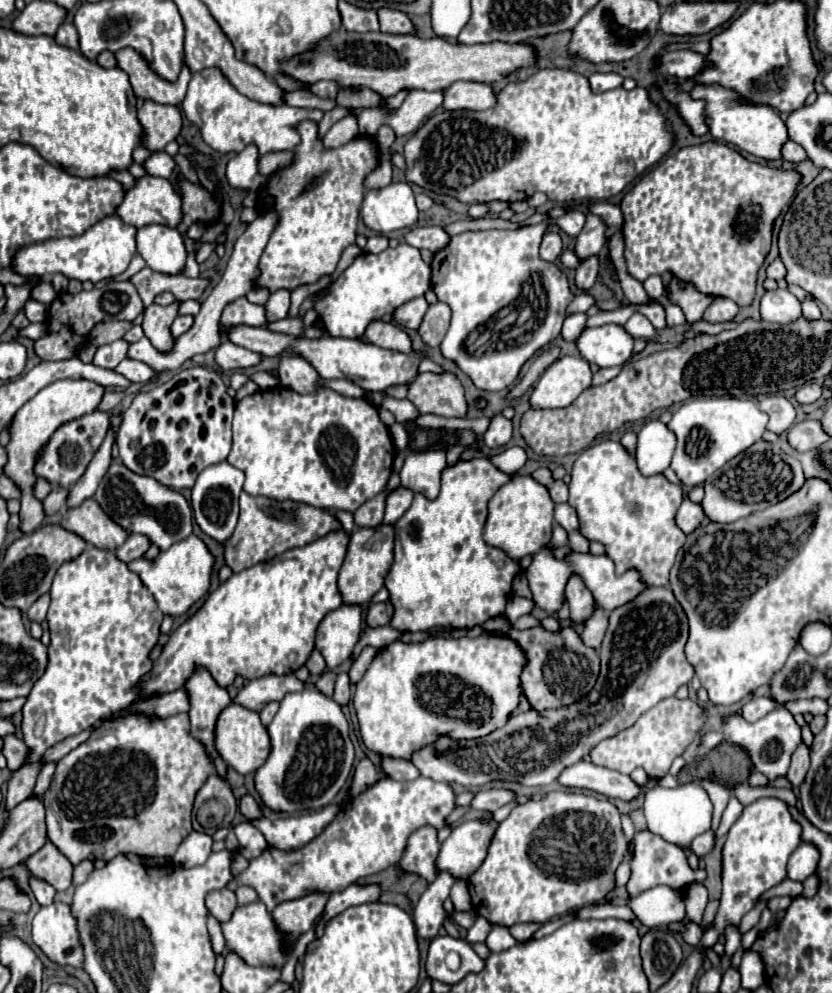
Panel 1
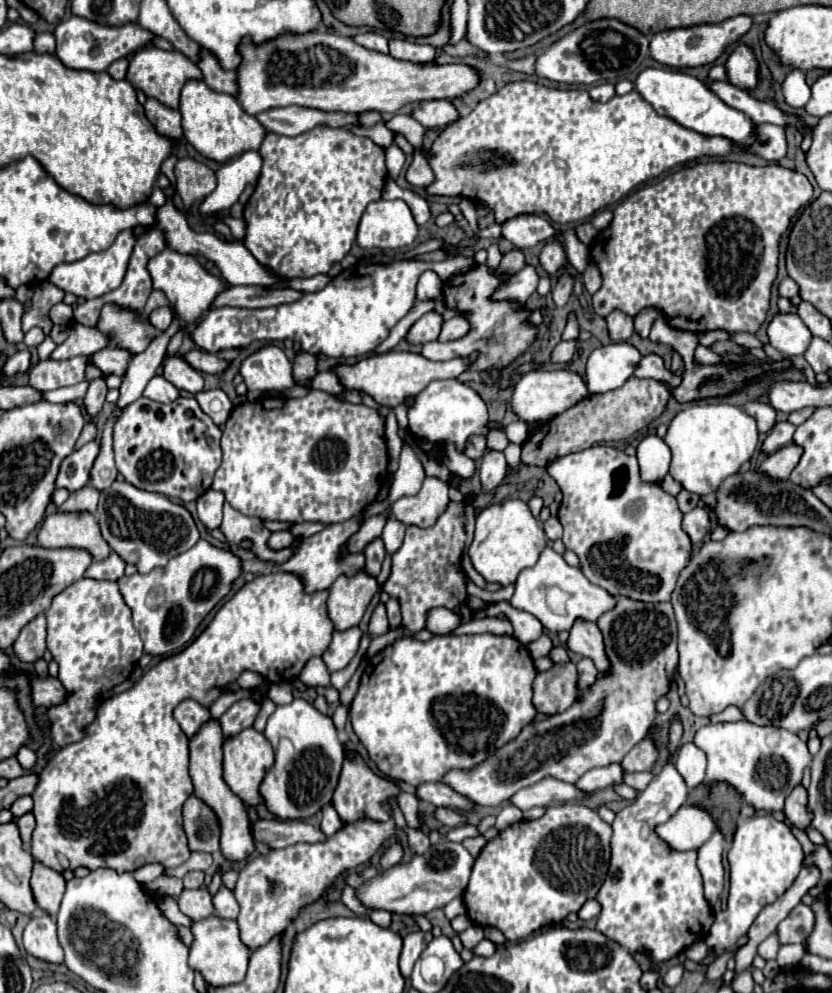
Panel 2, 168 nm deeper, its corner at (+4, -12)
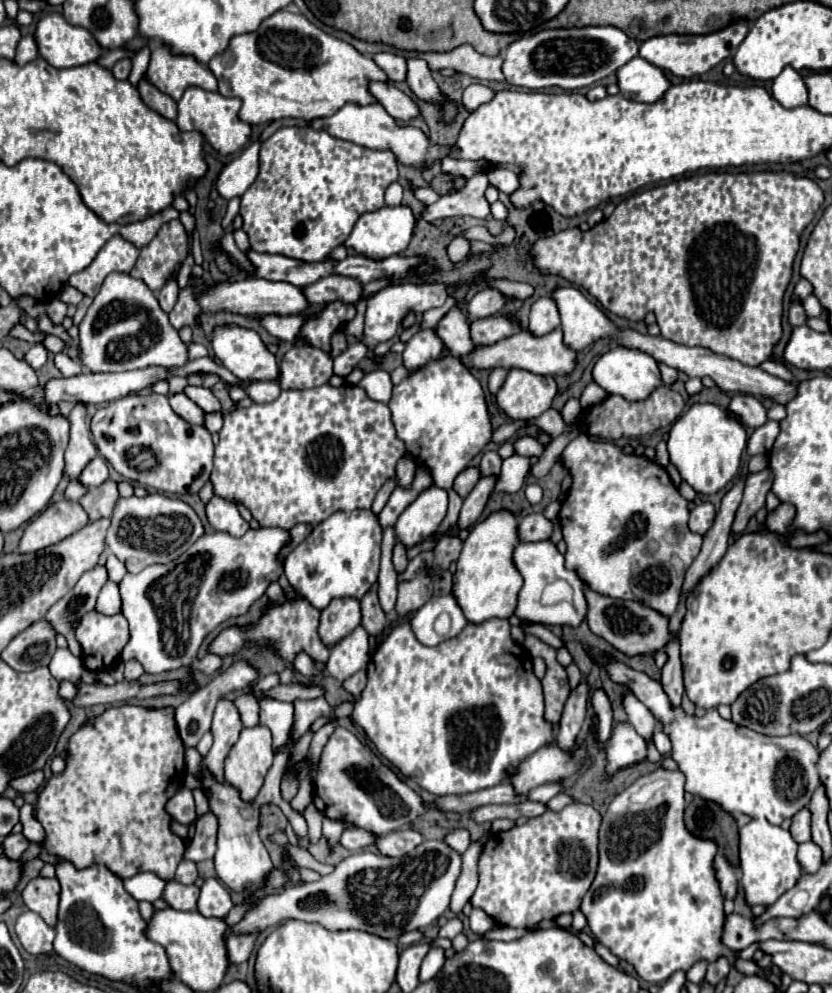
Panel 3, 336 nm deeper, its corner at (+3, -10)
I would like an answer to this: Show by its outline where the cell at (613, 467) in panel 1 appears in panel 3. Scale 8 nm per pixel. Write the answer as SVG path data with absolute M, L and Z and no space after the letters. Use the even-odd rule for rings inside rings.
M579 434L567 444L567 448L561 454L561 464L573 478L573 484L559 512L563 540L567 542L565 552L567 568L577 570L585 584L599 594L641 602L665 616L677 612L685 572L689 564L695 560L697 552L701 550L703 536L693 534L687 528L689 520L687 500L677 492L665 468L651 462L645 456L625 454L621 446L609 442L593 442L585 434Z

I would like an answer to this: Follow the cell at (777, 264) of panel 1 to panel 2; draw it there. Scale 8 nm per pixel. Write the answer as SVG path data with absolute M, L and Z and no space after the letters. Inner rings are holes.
M786 278L786 280L782 280L782 284L780 284L780 296L784 296L784 298L794 298L794 296L798 296L798 284L792 280L792 278Z

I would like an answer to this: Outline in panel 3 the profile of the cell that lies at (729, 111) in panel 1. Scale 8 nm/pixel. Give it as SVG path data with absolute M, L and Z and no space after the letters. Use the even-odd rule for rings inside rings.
M633 58L629 64L617 70L621 94L629 100L655 104L671 88L665 72L643 58Z

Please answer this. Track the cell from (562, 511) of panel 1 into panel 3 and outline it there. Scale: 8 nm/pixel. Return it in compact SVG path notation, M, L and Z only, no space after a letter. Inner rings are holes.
M529 514L519 520L519 538L521 542L539 542L549 540L555 524L543 514Z

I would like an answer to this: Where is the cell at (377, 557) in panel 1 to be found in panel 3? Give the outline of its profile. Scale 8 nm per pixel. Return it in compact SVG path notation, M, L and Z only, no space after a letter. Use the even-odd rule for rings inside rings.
M333 600L329 608L321 610L319 636L327 646L333 646L341 638L345 638L353 628L361 624L361 602L359 600Z

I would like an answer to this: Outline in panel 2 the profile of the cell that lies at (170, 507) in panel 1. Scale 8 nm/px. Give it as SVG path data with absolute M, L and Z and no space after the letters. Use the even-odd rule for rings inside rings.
M116 480L110 488L102 490L96 516L102 536L110 548L124 562L134 564L140 574L146 574L158 566L166 566L172 556L190 550L200 540L196 522L184 506L170 502L162 494L138 490L130 482L122 480Z

